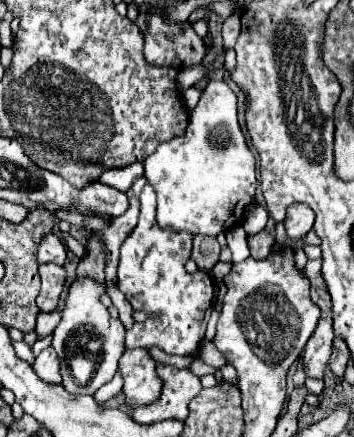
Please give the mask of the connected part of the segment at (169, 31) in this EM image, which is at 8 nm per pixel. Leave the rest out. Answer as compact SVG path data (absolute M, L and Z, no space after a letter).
M150 2L146 8L148 14L148 28L144 32L144 58L152 66L176 66L176 68L186 68L190 64L200 64L206 56L206 48L202 44L202 38L192 30L190 22L180 22L180 24L168 24L168 6L160 2Z

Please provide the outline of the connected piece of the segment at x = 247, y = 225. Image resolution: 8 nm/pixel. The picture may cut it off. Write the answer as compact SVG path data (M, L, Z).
M250 204L250 208L246 210L246 216L242 220L242 228L246 230L248 236L254 236L260 230L264 230L266 220L268 220L268 212L258 204Z

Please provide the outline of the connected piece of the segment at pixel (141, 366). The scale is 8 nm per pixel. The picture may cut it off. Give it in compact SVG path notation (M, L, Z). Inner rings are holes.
M148 348L126 350L120 358L120 372L124 378L122 392L132 410L158 400L162 380L156 374L156 360L150 356Z

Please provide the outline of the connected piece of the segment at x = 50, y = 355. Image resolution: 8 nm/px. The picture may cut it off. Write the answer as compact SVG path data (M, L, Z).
M52 346L46 348L46 350L42 350L36 356L34 372L44 382L48 382L48 384L60 384L62 382L62 376L60 376L60 360L58 360L58 354L56 354L56 350Z

